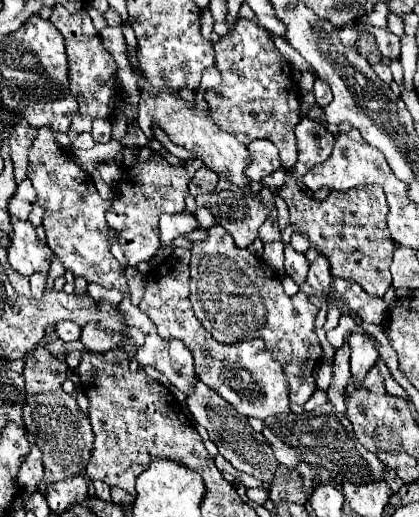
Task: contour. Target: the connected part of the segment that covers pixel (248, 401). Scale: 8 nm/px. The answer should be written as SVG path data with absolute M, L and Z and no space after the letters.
M177 261L163 265L147 279L145 297L139 303L139 309L145 311L151 321L157 325L157 331L163 339L179 339L193 353L197 377L209 385L219 397L231 403L241 415L267 419L277 413L289 413L289 393L283 369L273 363L271 353L267 351L263 339L241 341L233 345L223 345L207 335L201 321L193 315L189 301L189 265Z

